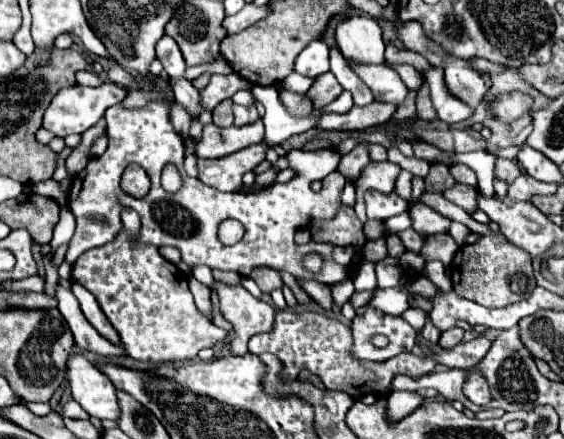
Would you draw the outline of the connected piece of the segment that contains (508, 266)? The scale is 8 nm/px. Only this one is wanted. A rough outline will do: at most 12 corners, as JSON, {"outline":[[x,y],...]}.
{"outline":[[503,235],[463,245],[453,291],[483,307],[535,289],[531,255]]}

